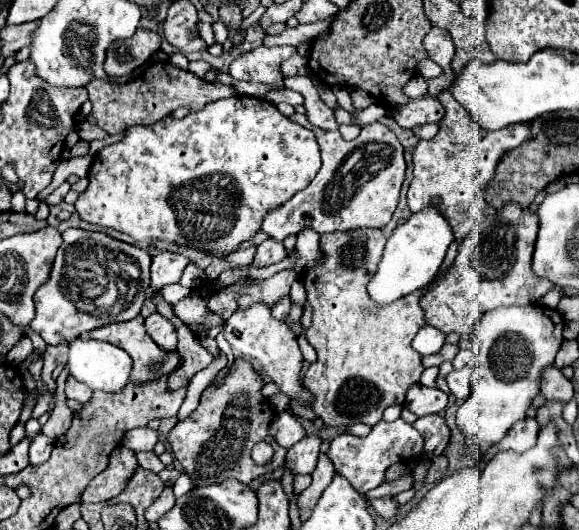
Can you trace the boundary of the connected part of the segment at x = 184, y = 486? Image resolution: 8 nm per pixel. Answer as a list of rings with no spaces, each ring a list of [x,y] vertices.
[[[185,473],[181,474],[179,478],[175,481],[173,486],[173,493],[175,498],[177,499],[182,495],[185,495],[192,488],[193,488],[193,483],[190,477],[188,477],[188,475],[186,475]]]

